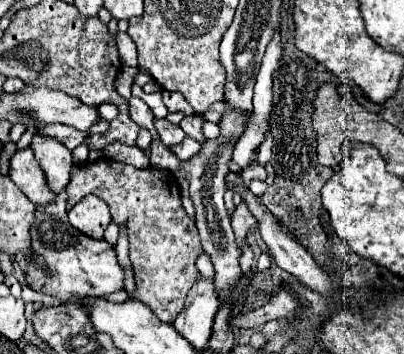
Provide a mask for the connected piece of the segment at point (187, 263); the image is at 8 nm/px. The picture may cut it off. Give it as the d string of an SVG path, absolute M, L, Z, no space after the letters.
M98 159L72 167L68 209L90 193L110 207L112 219L118 225L128 225L130 261L136 279L136 293L132 297L148 305L160 321L172 323L182 311L188 291L200 277L196 259L204 253L196 223L182 207L178 179L164 169L136 169L114 159Z

